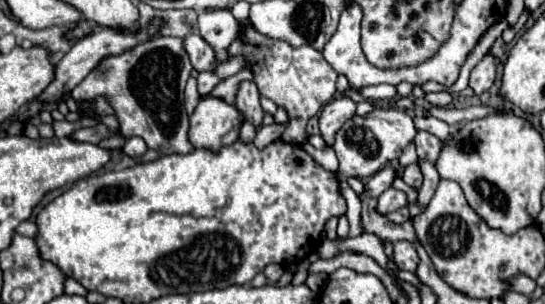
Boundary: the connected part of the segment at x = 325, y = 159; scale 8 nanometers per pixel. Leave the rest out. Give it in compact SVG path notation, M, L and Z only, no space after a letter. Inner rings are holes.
M304 140L304 150L312 156L312 158L324 167L327 171L336 173L339 167L339 162L336 157L336 153L332 147L326 147L324 149L315 149L311 144Z

